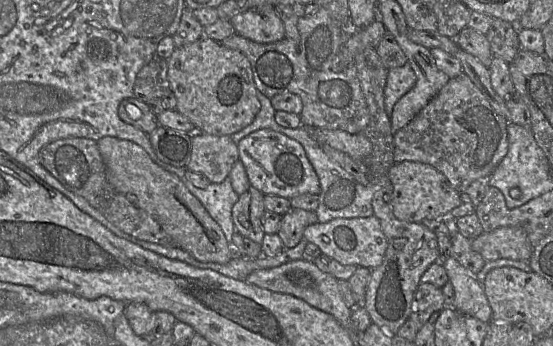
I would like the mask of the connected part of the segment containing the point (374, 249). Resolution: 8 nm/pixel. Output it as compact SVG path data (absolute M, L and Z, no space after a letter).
M374 215L361 218L336 218L327 223L312 224L305 229L304 239L318 246L322 254L342 265L354 265L371 270L383 263L388 248L380 221Z

